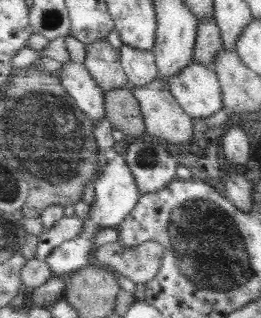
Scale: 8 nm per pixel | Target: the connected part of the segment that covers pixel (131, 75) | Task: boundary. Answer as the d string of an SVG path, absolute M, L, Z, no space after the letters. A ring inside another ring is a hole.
M124 44L120 54L123 69L129 80L129 89L147 86L160 76L153 51L139 50Z

